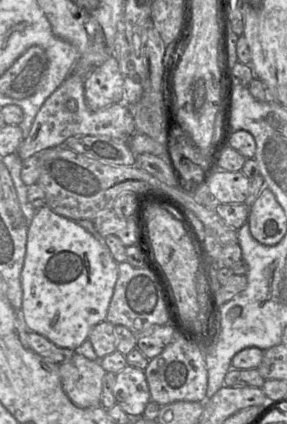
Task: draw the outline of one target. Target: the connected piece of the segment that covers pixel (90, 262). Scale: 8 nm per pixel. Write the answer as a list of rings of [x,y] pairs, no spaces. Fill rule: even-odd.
[[[43,206],[28,226],[21,271],[21,311],[26,327],[59,347],[77,349],[93,327],[106,320],[118,273],[118,263],[92,234]]]

